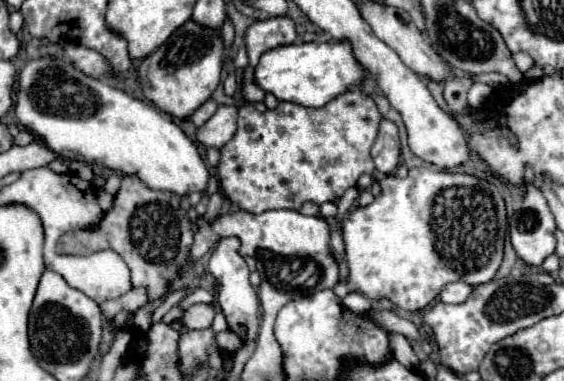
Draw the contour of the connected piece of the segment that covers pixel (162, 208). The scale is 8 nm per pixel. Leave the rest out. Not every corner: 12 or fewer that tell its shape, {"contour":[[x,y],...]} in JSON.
{"contour":[[123,176],[91,230],[63,234],[57,252],[99,252],[129,266],[157,300],[193,242],[177,194]]}

